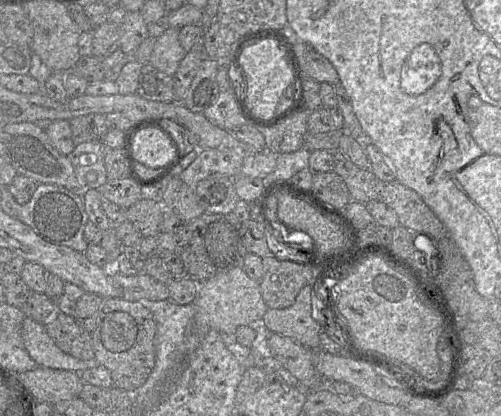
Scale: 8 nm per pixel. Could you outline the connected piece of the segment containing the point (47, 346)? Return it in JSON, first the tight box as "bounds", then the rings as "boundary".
{"bounds":[22,317,97,373],"boundary":[[[25,317],[22,323],[25,349],[38,366],[82,373],[96,367],[97,361],[80,360],[63,352],[48,334],[45,325]]]}

